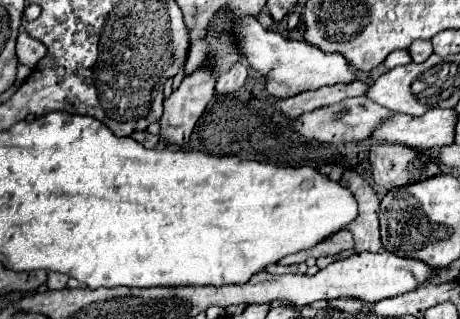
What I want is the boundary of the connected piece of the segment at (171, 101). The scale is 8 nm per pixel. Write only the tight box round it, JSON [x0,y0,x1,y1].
[160,68,216,146]

